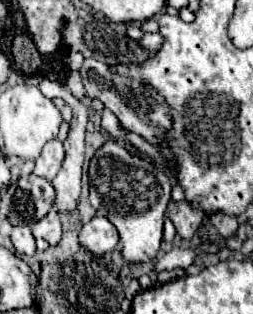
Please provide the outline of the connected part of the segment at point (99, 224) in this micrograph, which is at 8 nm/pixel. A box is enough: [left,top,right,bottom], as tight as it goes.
[79,216,119,256]

